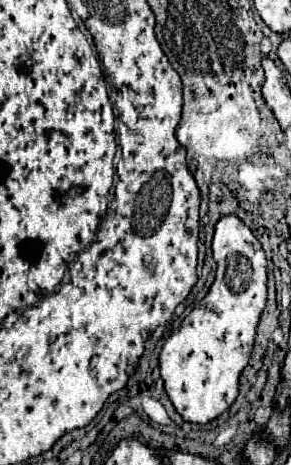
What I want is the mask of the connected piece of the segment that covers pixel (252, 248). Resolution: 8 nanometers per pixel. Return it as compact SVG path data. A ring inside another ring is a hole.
M223 216L217 222L215 236L213 236L213 258L217 262L217 276L213 286L209 288L201 304L193 308L189 316L185 316L181 328L167 338L159 354L161 378L165 382L165 392L169 400L173 402L175 410L181 414L185 422L195 422L195 424L207 424L215 420L217 416L227 412L235 402L239 394L239 376L249 364L249 356L255 340L255 328L267 302L265 252L259 240L255 238L255 234L237 216Z

